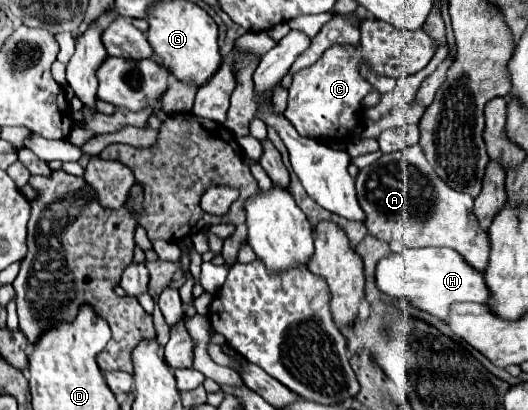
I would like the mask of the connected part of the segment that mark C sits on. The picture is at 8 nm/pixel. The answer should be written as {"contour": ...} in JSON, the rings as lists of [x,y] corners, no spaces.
{"contour":[[[366,18],[360,24],[360,44],[334,44],[318,62],[302,68],[292,76],[288,88],[286,118],[296,126],[302,136],[310,136],[318,142],[350,142],[356,136],[356,128],[362,120],[362,98],[374,90],[374,86],[362,76],[360,66],[370,66],[372,74],[402,78],[422,70],[436,52],[436,42],[422,28],[408,32],[390,26],[378,18]]]}

